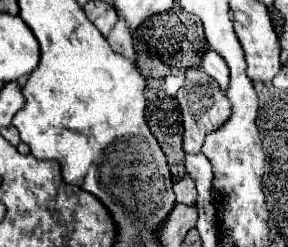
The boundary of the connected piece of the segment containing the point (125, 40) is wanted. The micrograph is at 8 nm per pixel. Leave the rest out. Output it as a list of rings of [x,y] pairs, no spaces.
[[[121,19],[117,21],[115,29],[109,33],[107,41],[109,41],[109,45],[113,47],[115,53],[119,53],[119,55],[123,55],[123,57],[127,57],[129,61],[135,63],[137,53],[135,53],[135,49],[133,49],[133,39],[131,39],[131,33],[127,31],[127,25],[125,25]]]

